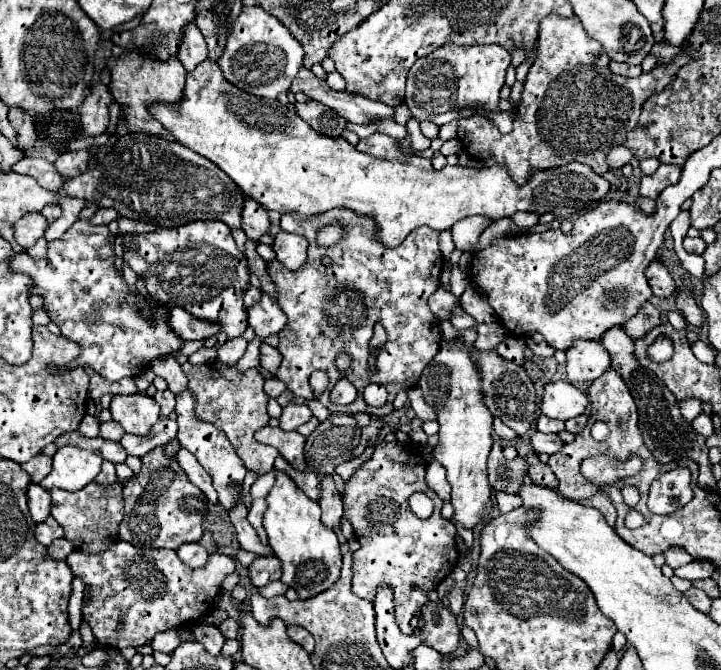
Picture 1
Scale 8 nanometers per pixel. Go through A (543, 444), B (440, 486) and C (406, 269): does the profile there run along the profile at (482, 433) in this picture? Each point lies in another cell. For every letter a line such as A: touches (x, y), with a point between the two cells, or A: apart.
A: apart
B: touches (445, 477)
C: touches (427, 363)

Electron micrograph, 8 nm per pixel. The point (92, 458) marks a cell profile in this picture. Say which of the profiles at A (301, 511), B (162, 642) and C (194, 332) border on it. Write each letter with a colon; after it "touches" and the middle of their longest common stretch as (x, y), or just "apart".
A: apart
B: apart
C: apart

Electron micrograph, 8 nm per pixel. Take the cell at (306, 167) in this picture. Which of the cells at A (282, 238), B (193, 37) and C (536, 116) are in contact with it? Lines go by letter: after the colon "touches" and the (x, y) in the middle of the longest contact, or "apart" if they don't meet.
A: apart
B: touches (197, 67)
C: touches (542, 170)

